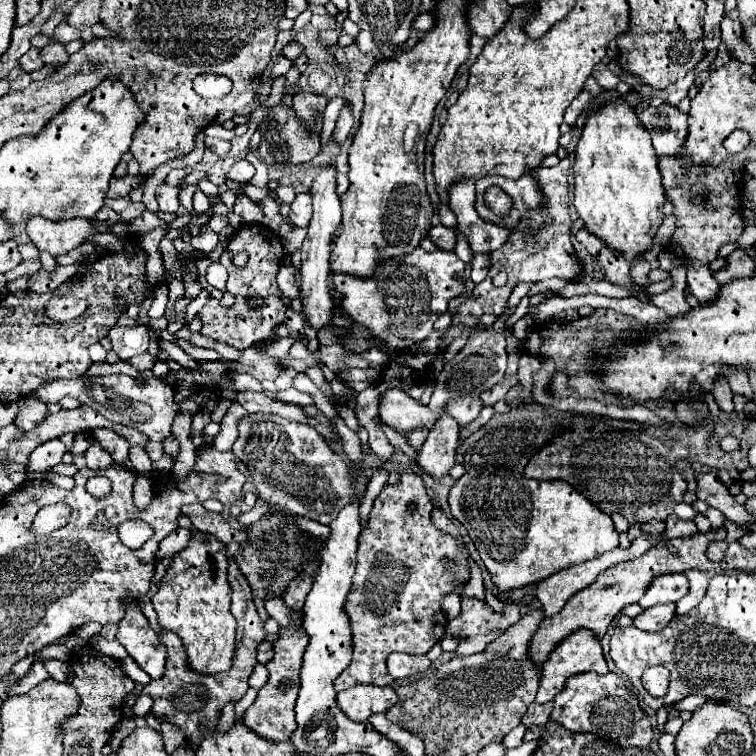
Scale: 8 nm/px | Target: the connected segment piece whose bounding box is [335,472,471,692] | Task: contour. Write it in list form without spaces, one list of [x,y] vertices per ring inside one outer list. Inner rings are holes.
[[[403,472],[401,482],[397,486],[385,486],[377,496],[369,526],[359,536],[357,550],[357,570],[353,576],[353,588],[347,598],[347,614],[351,618],[353,628],[353,662],[351,666],[339,674],[335,680],[335,690],[347,690],[357,684],[373,684],[373,686],[393,686],[393,676],[387,672],[387,656],[391,652],[407,652],[407,654],[427,654],[433,644],[437,644],[445,636],[447,614],[441,608],[443,596],[453,592],[459,584],[469,582],[469,556],[463,550],[461,542],[447,532],[441,532],[431,522],[433,500],[427,496],[421,476],[413,472]],[[415,504],[417,510],[409,512],[407,508]],[[443,560],[455,560],[455,572],[443,566]]]

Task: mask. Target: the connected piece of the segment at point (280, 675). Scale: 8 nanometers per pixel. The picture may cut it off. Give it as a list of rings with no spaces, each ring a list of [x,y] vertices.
[[[301,626],[281,630],[277,642],[273,644],[275,656],[267,664],[269,680],[259,690],[259,696],[257,696],[255,704],[245,712],[245,718],[243,718],[243,724],[249,730],[255,730],[255,734],[259,734],[265,740],[289,742],[291,734],[297,728],[297,722],[293,722],[293,706],[295,706],[297,690],[299,690],[299,668],[301,668],[301,662],[303,662],[305,646],[307,646],[307,636],[301,632]]]

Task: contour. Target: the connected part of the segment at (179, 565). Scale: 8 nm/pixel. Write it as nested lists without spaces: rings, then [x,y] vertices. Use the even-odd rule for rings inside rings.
[[[199,532],[189,540],[189,546],[183,548],[175,558],[173,566],[167,570],[165,578],[159,584],[159,590],[153,596],[153,606],[159,616],[159,624],[165,630],[179,634],[187,652],[187,664],[199,674],[217,674],[233,666],[235,652],[235,618],[229,612],[231,606],[231,586],[227,586],[227,554],[225,544],[219,542],[213,534]]]

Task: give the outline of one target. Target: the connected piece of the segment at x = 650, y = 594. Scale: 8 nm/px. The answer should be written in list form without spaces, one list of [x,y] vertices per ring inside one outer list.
[[[683,572],[657,576],[647,586],[647,592],[643,596],[643,608],[677,602],[687,594],[687,590],[689,590],[689,580]]]

